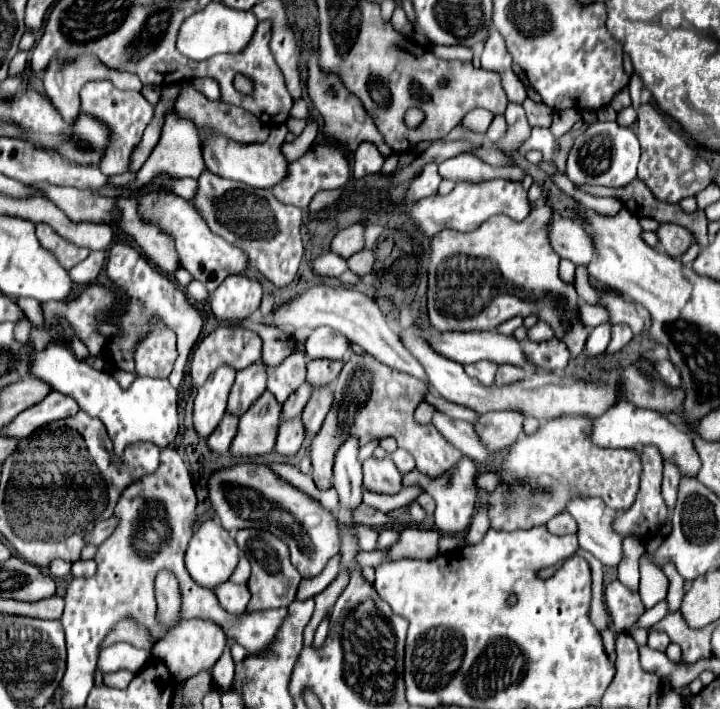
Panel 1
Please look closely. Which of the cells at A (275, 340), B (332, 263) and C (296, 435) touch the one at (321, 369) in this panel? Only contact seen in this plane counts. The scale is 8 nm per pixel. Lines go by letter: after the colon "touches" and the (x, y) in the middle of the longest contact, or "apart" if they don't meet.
A: apart
B: apart
C: apart

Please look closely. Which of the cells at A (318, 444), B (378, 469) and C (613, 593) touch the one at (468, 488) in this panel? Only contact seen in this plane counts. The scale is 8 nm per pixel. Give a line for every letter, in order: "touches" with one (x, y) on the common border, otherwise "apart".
A: touches (439, 473)
B: touches (400, 481)
C: apart

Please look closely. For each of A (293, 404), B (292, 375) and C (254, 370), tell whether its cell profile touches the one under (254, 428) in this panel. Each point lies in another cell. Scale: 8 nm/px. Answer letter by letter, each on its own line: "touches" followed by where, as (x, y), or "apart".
A: touches (282, 412)
B: touches (275, 396)
C: touches (253, 402)

